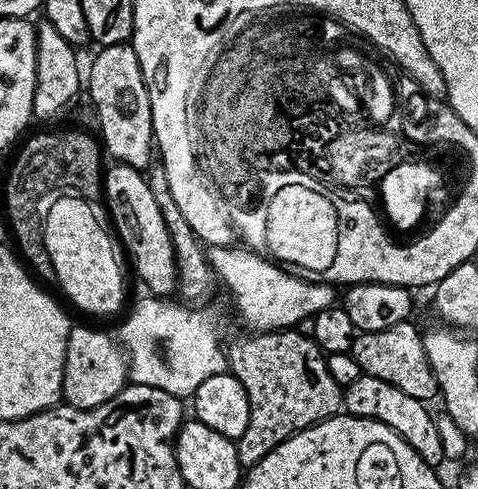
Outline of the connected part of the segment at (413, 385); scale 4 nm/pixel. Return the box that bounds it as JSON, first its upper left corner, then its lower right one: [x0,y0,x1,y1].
[351,320,438,403]

